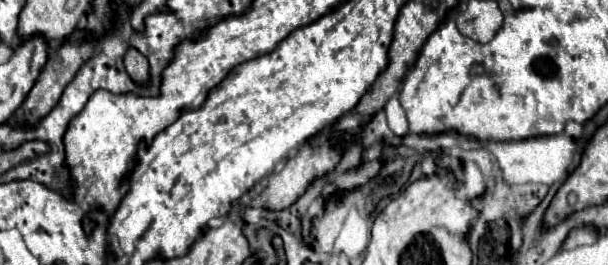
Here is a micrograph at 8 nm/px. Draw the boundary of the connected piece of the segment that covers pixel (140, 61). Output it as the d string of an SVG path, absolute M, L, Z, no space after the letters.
M131 45L127 47L123 63L125 63L125 69L127 69L127 73L131 75L131 79L135 83L145 83L147 81L147 77L149 77L149 63L135 47L131 47Z

